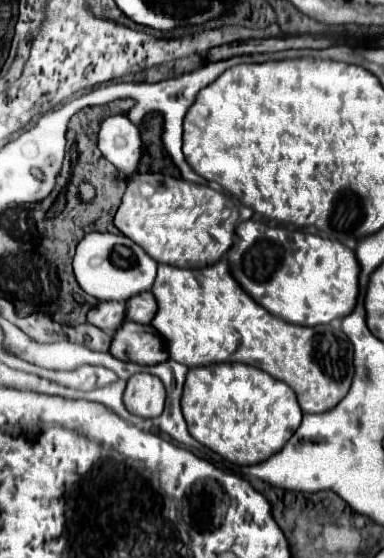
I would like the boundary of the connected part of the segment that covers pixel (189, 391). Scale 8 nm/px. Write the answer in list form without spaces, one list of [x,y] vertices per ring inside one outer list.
[[[246,363],[192,367],[184,383],[182,413],[196,441],[236,465],[266,461],[288,443],[302,421],[294,391],[266,371]]]

